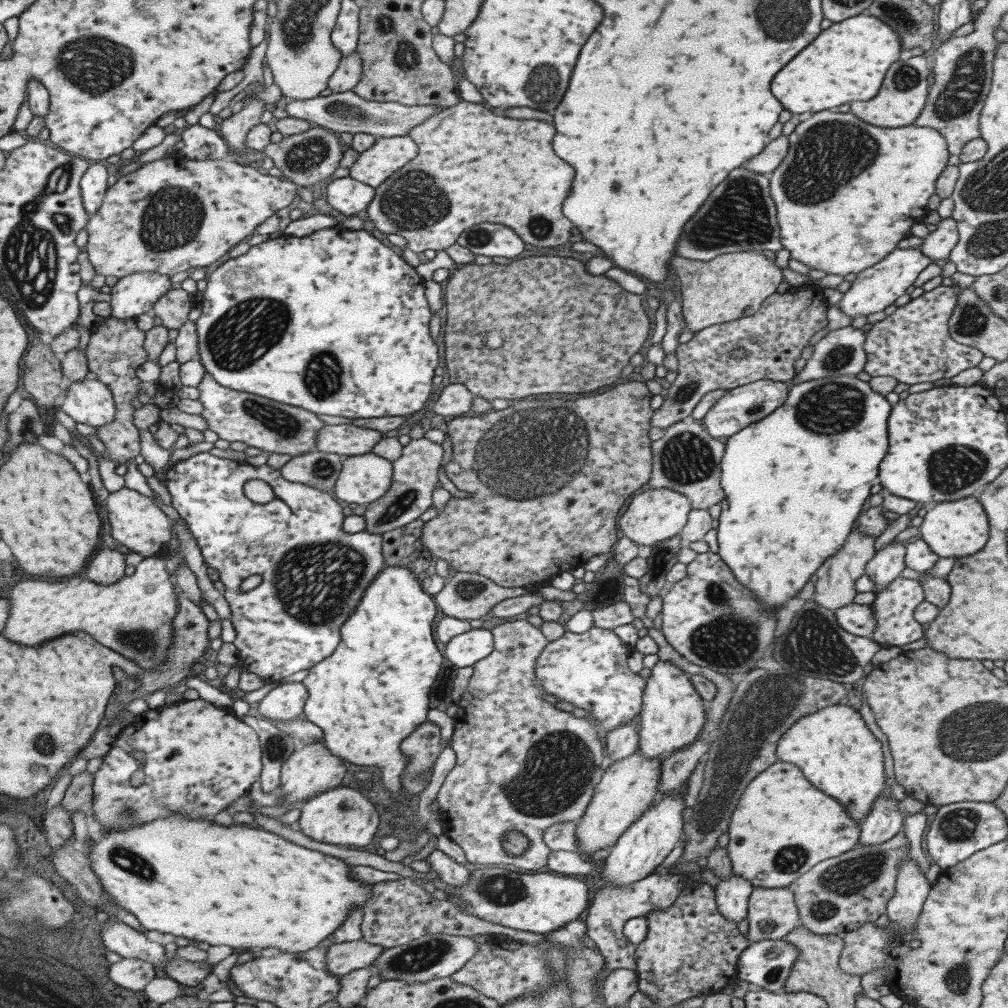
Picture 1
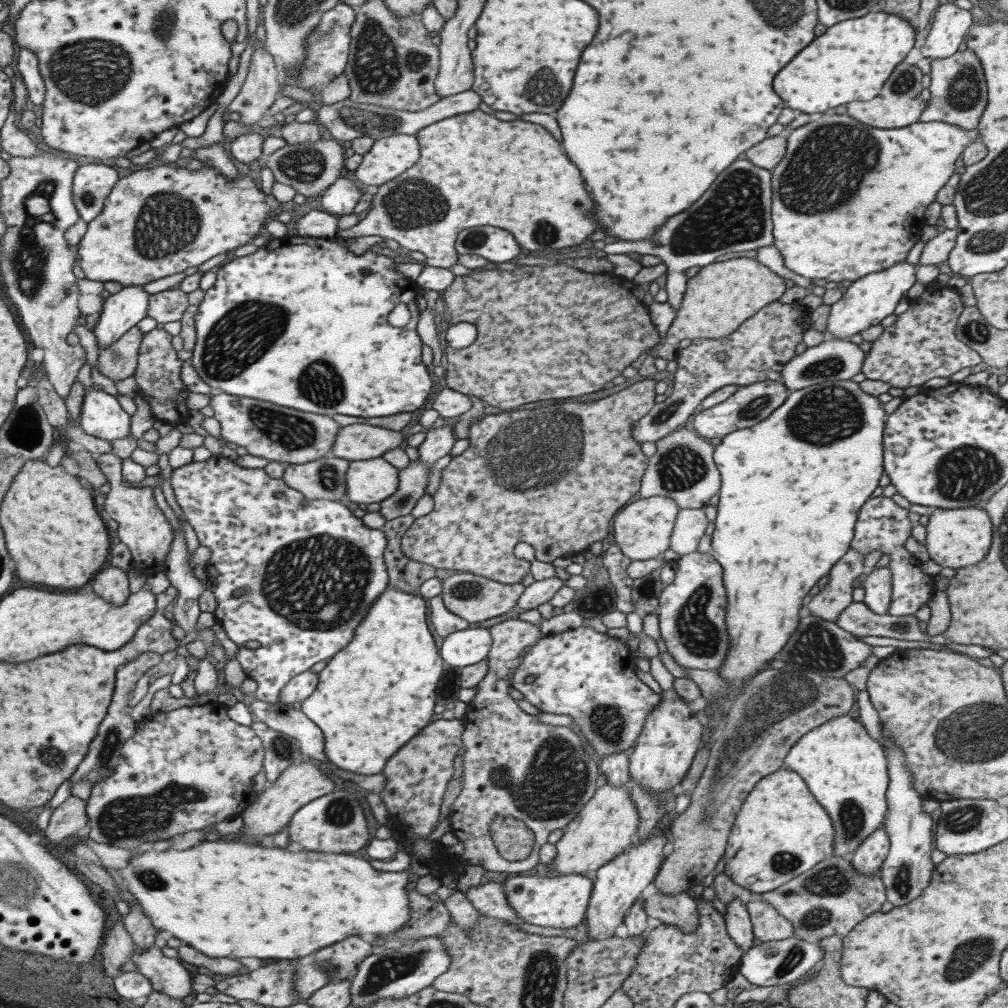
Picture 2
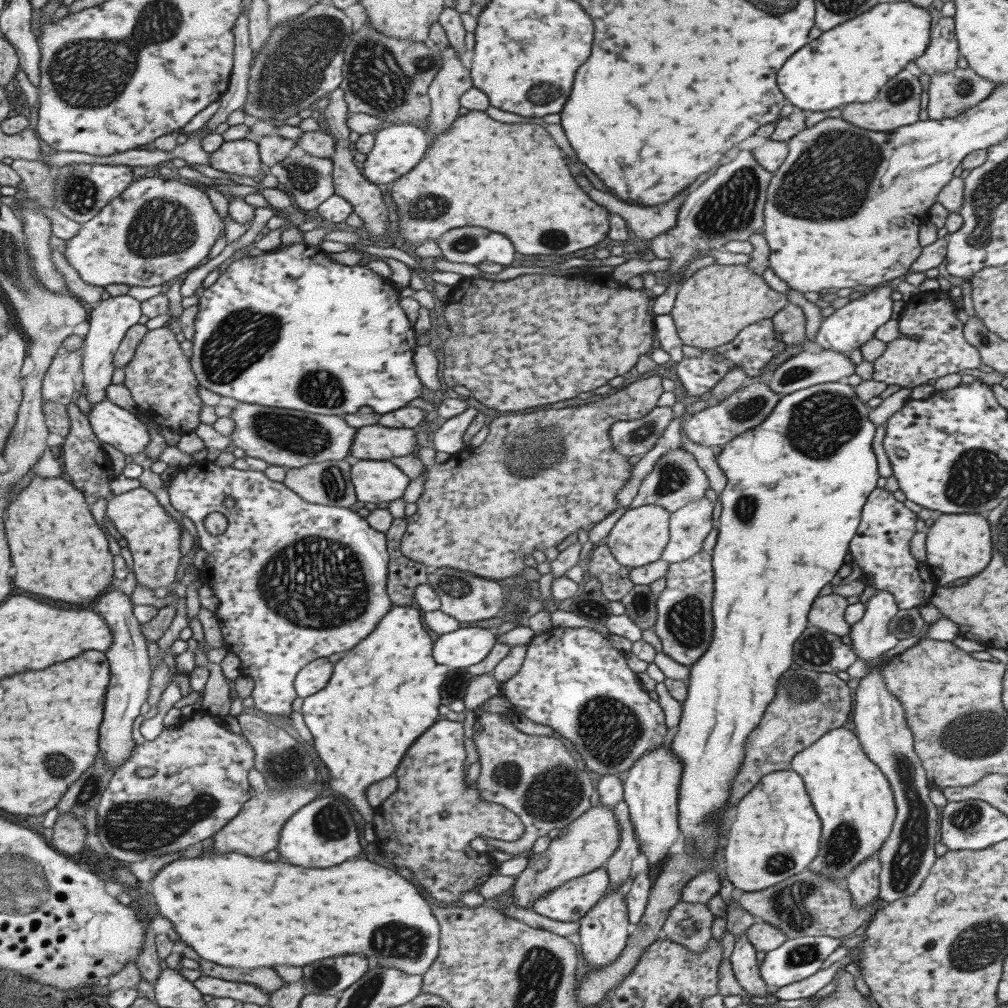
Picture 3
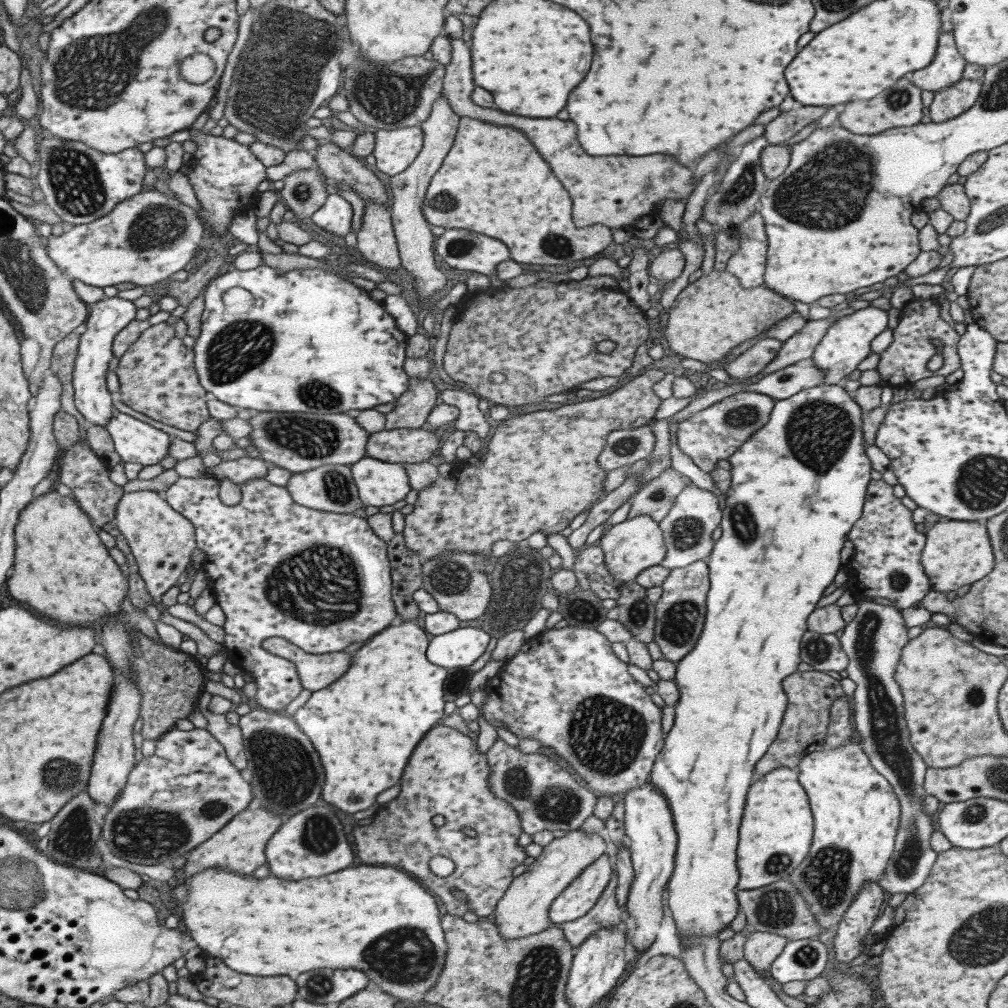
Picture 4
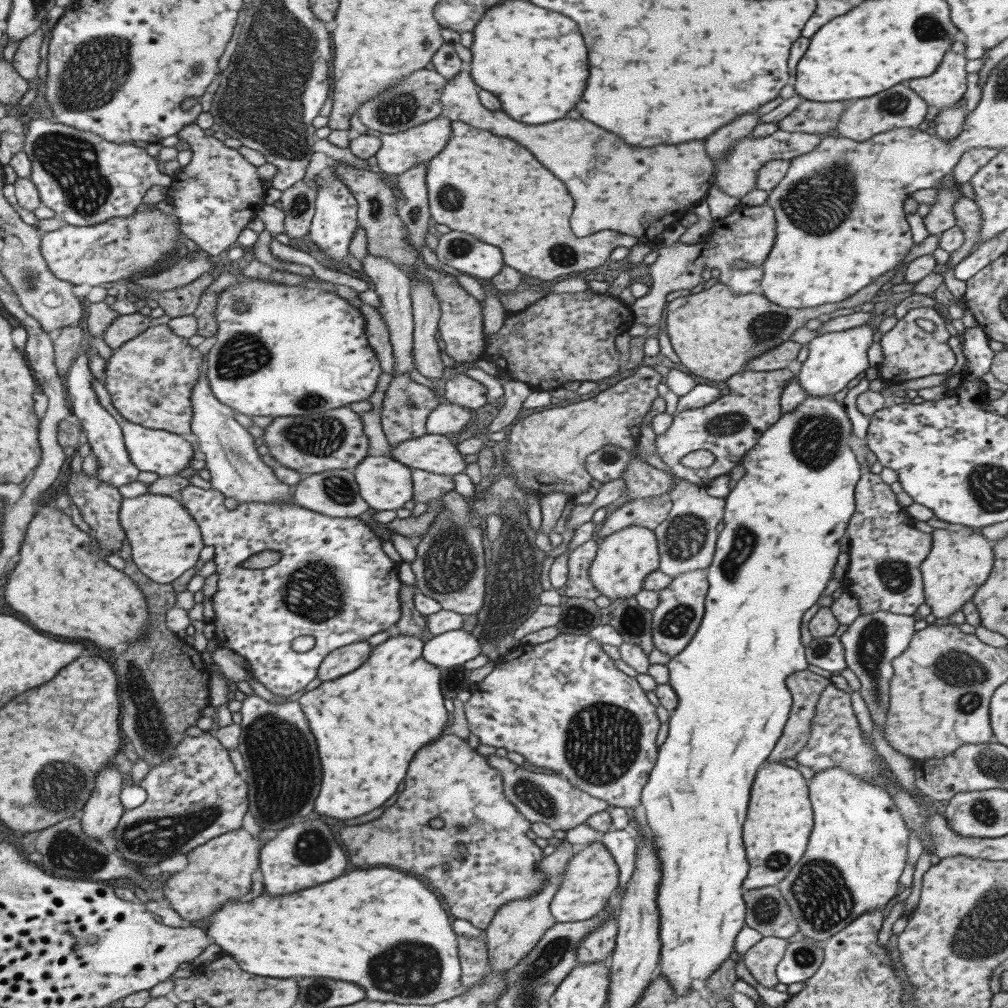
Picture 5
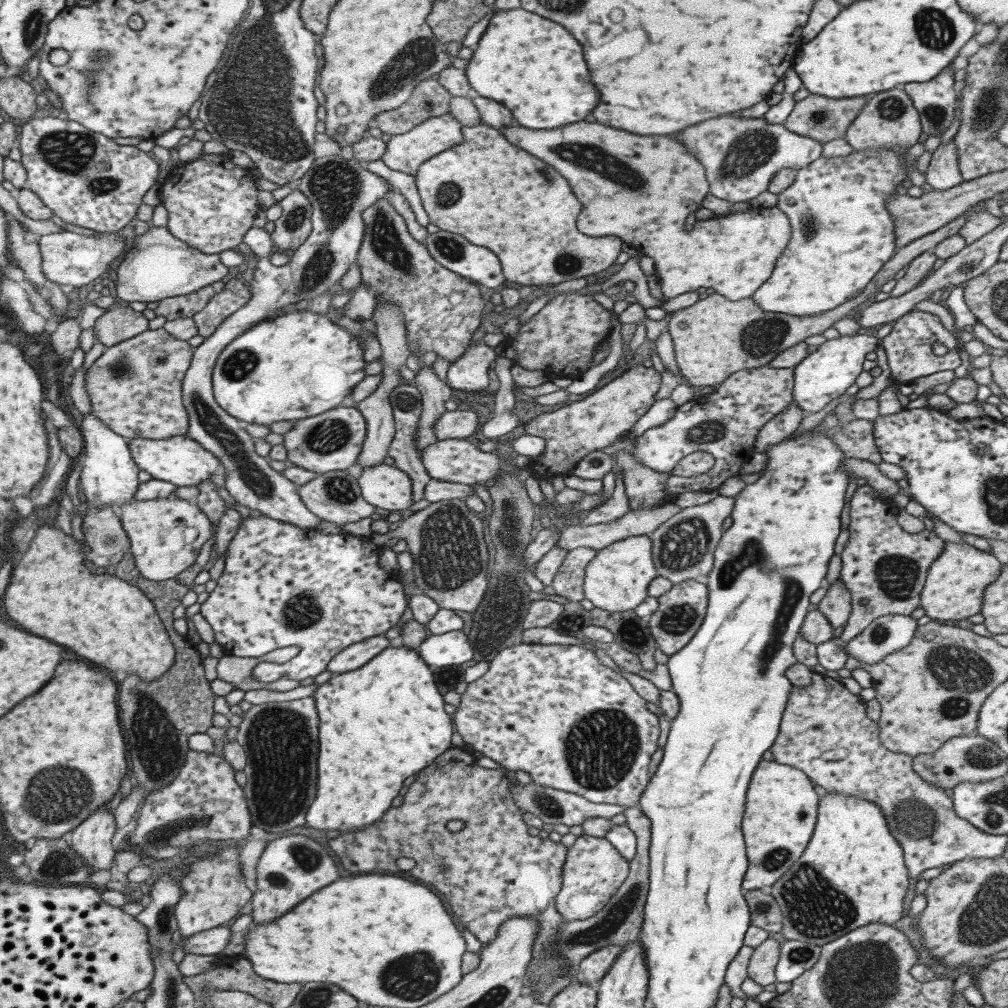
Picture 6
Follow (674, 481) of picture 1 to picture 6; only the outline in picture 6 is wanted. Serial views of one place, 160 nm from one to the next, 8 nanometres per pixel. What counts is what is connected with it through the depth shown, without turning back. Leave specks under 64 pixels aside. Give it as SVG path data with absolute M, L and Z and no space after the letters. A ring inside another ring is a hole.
M661 502L658 505L651 506L651 508L631 509L625 513L625 515L621 516L621 518L603 524L593 523L592 525L579 525L572 523L571 525L563 525L558 532L554 546L560 546L560 548L569 551L581 547L594 548L598 551L609 546L611 543L629 536L649 535L657 529L660 524L663 524L665 520L674 517L679 511L681 511L679 506L675 504L662 504Z

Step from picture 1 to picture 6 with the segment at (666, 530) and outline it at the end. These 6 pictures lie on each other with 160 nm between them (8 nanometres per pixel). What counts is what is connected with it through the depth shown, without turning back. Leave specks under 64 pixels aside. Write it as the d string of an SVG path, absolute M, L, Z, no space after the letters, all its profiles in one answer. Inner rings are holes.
M637 535L618 540L596 551L584 570L583 598L607 612L633 610L648 595L646 590L651 580L658 576L650 548L649 535Z

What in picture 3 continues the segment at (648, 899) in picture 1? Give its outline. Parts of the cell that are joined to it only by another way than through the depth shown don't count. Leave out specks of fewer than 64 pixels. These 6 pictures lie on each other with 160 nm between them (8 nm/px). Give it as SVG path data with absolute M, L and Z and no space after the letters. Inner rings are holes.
M677 902L669 909L668 916L662 926L661 935L671 942L682 944L691 952L702 952L708 946L711 938L711 923L713 916L705 904L698 902Z

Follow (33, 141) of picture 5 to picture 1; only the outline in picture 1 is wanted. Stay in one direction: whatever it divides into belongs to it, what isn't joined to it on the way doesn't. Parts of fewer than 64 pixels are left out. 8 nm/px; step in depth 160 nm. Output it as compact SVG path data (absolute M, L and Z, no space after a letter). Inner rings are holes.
M102 162L89 165L89 169L80 178L80 196L83 198L85 212L95 214L107 188L107 176L110 172Z

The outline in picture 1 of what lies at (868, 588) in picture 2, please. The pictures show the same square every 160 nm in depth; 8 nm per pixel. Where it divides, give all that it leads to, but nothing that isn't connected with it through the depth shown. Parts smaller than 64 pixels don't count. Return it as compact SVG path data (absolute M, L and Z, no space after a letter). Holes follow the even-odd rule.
M889 543L869 559L864 573L874 584L874 594L881 592L906 566L904 565L905 544Z

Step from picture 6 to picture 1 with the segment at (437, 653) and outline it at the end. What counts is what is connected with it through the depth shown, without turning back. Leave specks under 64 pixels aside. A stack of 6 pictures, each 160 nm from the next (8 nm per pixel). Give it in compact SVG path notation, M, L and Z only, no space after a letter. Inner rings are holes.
M469 629L452 636L443 648L443 656L454 667L472 666L493 650L492 634L486 629Z

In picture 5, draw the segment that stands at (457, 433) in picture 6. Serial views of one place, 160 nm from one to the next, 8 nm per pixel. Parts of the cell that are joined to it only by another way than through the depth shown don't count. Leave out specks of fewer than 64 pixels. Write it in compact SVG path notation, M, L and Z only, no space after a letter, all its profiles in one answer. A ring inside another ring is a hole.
M441 401L427 416L425 432L437 435L459 433L465 424L471 422L471 418L471 412L465 408Z

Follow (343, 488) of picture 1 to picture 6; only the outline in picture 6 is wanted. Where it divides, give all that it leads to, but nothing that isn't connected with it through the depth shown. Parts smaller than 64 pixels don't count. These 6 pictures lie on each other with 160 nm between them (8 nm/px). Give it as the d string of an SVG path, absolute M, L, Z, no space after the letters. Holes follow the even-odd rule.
M384 463L362 468L358 482L361 496L375 508L403 512L412 504L412 488L408 474Z

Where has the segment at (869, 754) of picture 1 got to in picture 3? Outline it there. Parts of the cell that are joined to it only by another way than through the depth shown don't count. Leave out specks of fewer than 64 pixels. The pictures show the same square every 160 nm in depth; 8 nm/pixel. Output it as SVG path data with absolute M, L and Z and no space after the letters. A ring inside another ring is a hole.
M843 727L828 730L789 763L790 769L802 778L805 792L821 820L819 852L807 868L841 883L853 867L877 853L887 838L896 815L891 787L865 756L858 738Z

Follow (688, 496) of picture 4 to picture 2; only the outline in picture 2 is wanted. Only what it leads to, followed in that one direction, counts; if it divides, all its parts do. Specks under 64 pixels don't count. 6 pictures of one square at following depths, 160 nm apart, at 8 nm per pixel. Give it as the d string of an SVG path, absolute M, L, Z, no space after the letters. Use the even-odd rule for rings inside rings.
M679 509L670 534L669 550L676 552L679 557L695 551L707 522L701 509Z

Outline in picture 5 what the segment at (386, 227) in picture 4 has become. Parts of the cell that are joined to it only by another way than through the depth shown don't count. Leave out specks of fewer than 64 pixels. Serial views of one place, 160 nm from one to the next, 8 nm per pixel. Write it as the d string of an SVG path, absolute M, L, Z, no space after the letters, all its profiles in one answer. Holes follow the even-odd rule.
M366 252L361 256L362 269L364 274L369 276L373 284L373 290L377 294L380 304L376 311L382 318L382 323L386 326L389 344L391 345L391 356L394 360L392 376L407 373L412 364L412 302L410 300L409 277L405 276L392 262L389 262L384 256L373 256Z

